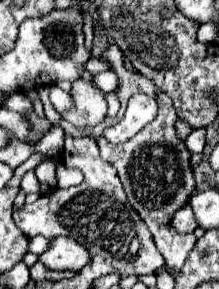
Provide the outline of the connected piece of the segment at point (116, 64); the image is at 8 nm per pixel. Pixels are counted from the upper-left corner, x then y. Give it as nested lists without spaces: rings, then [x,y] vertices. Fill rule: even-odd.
[[[100,17],[98,19],[98,25],[96,25],[96,31],[106,37],[108,41],[108,47],[100,53],[100,59],[110,67],[110,71],[114,71],[118,75],[118,89],[116,89],[116,95],[118,95],[118,101],[120,101],[120,113],[114,117],[114,119],[104,119],[100,125],[96,125],[94,129],[79,129],[76,126],[69,124],[68,121],[61,120],[58,126],[64,130],[64,136],[70,136],[73,138],[80,137],[92,137],[100,149],[100,155],[104,161],[112,163],[118,171],[118,177],[124,185],[124,191],[128,195],[128,203],[138,211],[138,215],[142,217],[142,221],[146,223],[146,227],[150,229],[152,237],[154,237],[154,243],[158,247],[158,251],[162,253],[164,261],[166,261],[166,269],[170,273],[180,273],[186,257],[190,255],[194,243],[196,243],[196,235],[190,233],[190,235],[178,235],[172,231],[170,227],[170,219],[172,215],[180,209],[180,201],[188,201],[196,183],[194,183],[194,173],[190,169],[190,153],[186,149],[184,143],[176,141],[176,131],[174,131],[174,121],[176,121],[176,113],[174,113],[174,107],[172,107],[172,101],[168,95],[164,95],[160,89],[156,89],[156,85],[152,85],[152,81],[148,81],[146,77],[138,75],[138,73],[130,73],[126,67],[124,67],[124,61],[122,61],[122,51],[118,49],[118,45],[114,43],[114,39],[108,35],[108,31],[104,29],[104,19]],[[134,93],[146,93],[146,95],[152,95],[156,101],[158,101],[158,115],[152,123],[148,123],[140,133],[136,133],[132,139],[128,139],[126,143],[122,145],[112,145],[110,141],[104,139],[104,129],[118,123],[122,113],[124,113],[124,107],[128,103],[128,99],[134,95]]]

